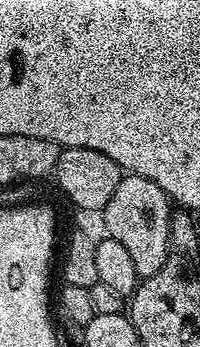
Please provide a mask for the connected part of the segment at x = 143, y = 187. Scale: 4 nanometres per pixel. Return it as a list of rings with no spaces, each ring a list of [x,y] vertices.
[[[126,173],[119,188],[115,188],[111,200],[107,200],[103,211],[104,233],[119,240],[119,244],[127,248],[138,279],[144,280],[158,274],[169,256],[170,213],[171,200],[165,195],[163,188],[138,174]]]

